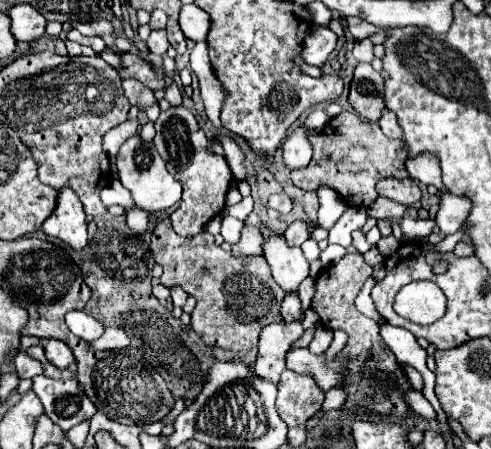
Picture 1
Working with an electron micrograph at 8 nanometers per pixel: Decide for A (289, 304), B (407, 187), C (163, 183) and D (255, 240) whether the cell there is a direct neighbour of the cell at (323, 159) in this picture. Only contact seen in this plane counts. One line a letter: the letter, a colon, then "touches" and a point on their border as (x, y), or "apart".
A: apart
B: touches (388, 177)
C: apart
D: apart

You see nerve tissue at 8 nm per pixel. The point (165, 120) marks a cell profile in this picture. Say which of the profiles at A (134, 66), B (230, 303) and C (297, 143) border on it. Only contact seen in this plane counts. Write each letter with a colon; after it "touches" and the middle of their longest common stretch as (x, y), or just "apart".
A: apart
B: touches (180, 234)
C: apart

